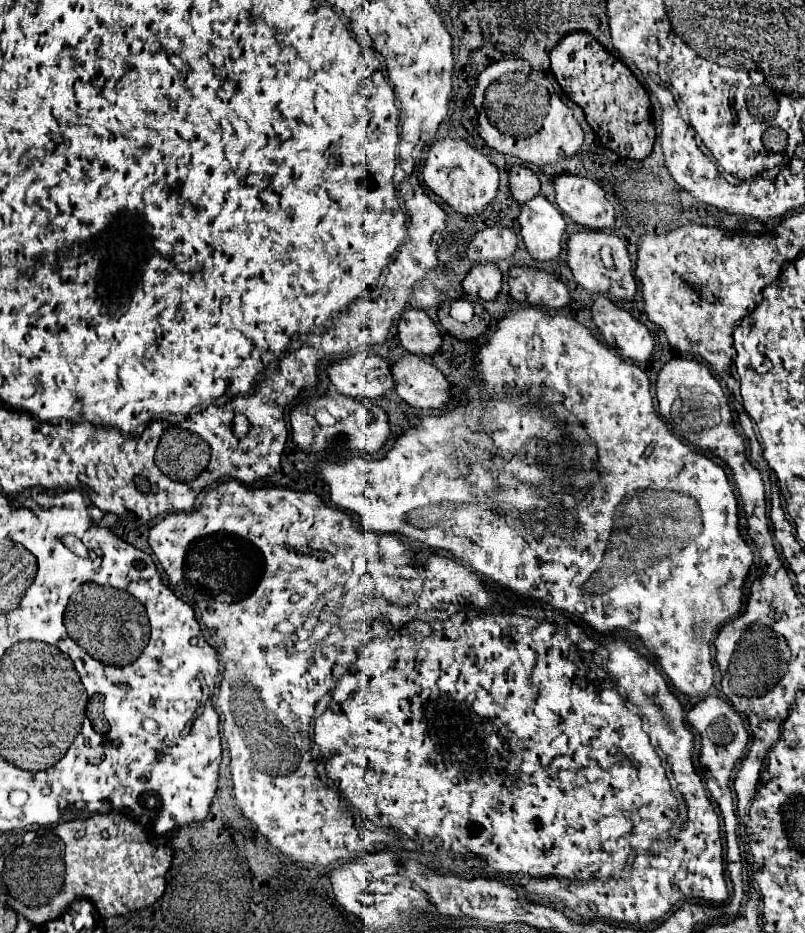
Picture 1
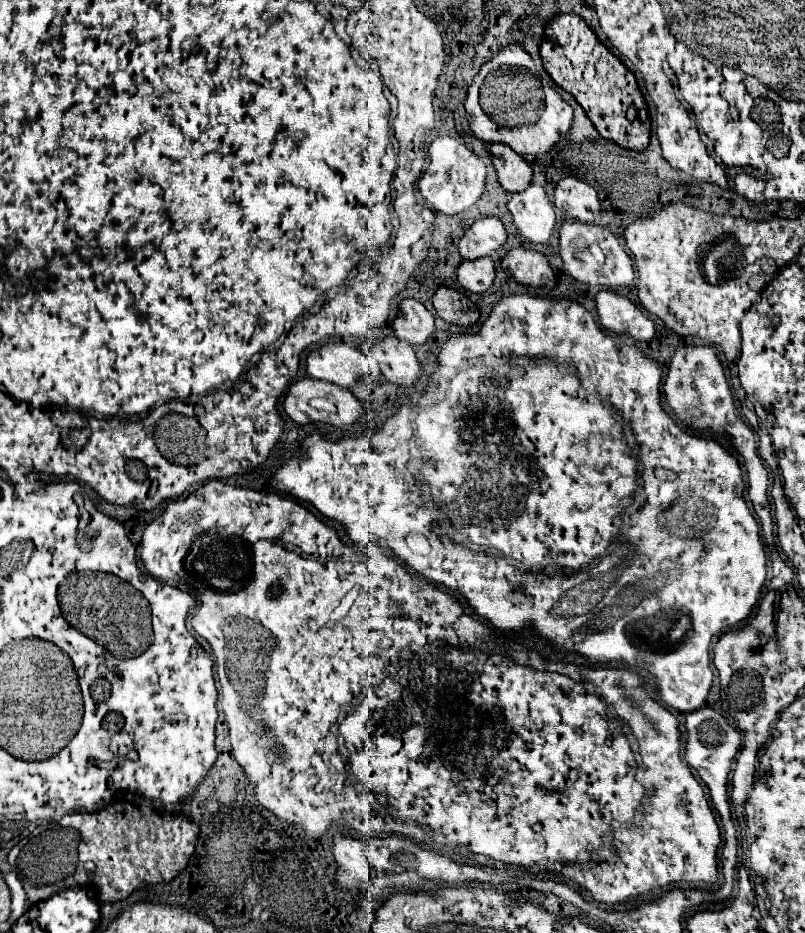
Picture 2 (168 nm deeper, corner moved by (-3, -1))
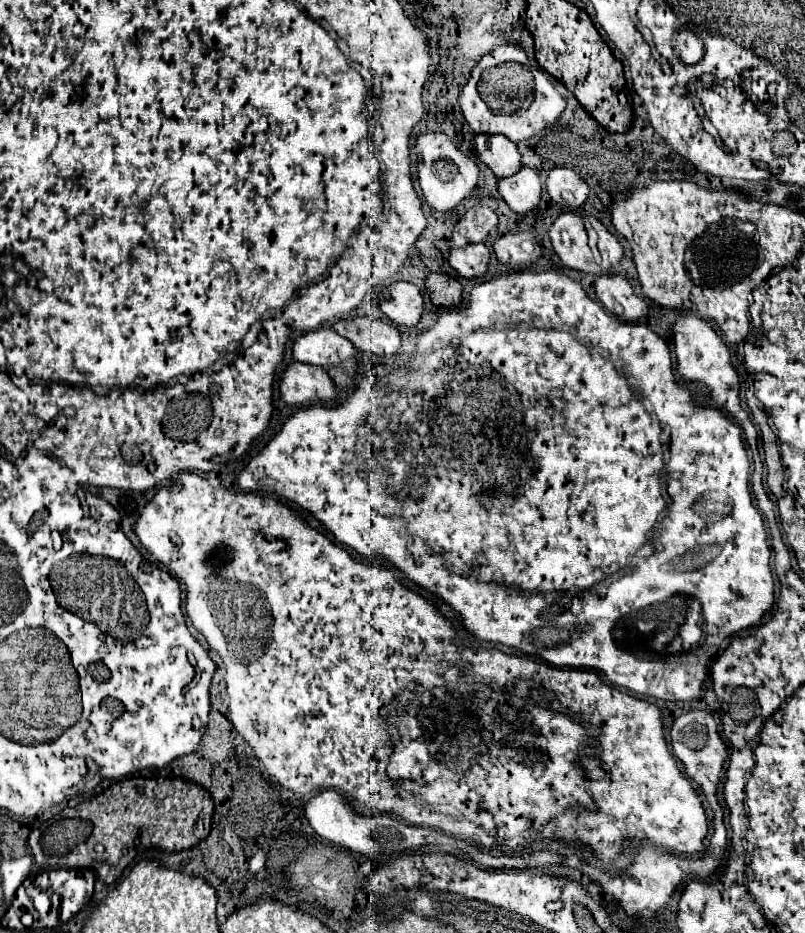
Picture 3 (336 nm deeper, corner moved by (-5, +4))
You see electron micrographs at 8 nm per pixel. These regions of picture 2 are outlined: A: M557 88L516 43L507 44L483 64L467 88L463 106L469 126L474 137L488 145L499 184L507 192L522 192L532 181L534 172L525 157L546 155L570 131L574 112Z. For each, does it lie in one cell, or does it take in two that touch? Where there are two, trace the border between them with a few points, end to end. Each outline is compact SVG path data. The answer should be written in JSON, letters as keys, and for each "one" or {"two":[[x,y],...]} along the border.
{"A":{"two":[[488,145],[500,142],[508,145],[524,157]]}}

